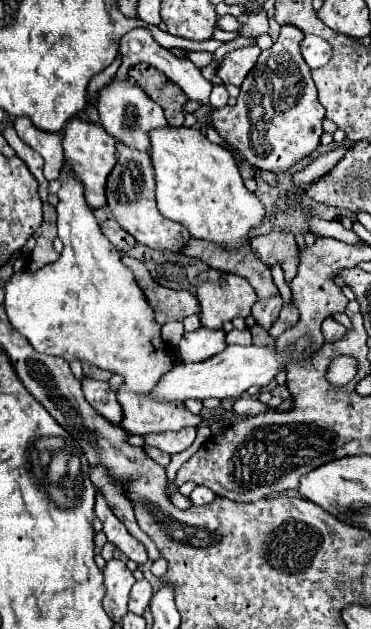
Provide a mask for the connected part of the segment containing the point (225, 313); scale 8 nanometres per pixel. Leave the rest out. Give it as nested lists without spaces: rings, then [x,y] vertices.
[[[225,274],[217,282],[205,282],[197,288],[197,302],[201,306],[201,324],[211,330],[221,330],[225,322],[251,314],[251,306],[257,302],[253,286],[237,276]]]

